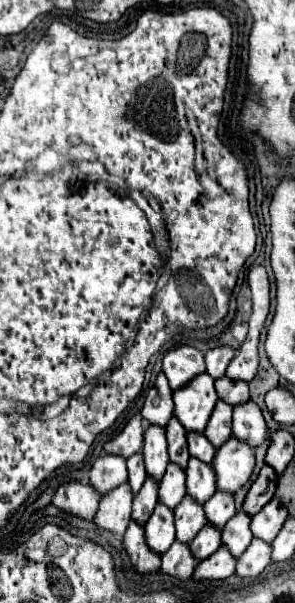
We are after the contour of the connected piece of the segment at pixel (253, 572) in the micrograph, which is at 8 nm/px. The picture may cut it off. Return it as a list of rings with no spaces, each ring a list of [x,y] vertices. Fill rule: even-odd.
[[[252,539],[248,549],[236,561],[236,575],[258,577],[268,563],[270,563],[270,545],[262,543],[262,539]]]

